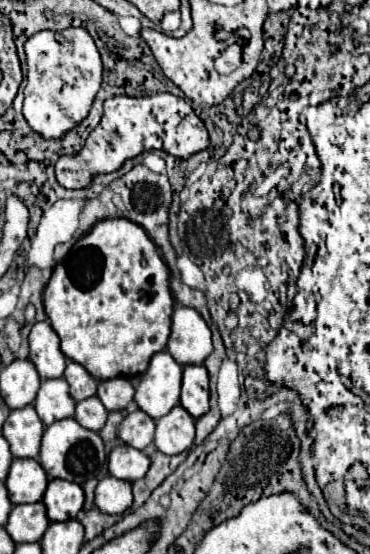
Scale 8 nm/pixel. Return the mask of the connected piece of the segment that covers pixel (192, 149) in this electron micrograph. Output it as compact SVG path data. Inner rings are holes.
M154 94L154 96L116 96L106 100L104 116L86 140L82 152L60 156L56 162L56 180L64 188L86 188L90 178L86 174L100 174L100 170L114 172L124 160L140 154L142 150L164 150L176 158L190 158L202 152L210 144L208 130L204 122L194 114L194 110L178 96Z

